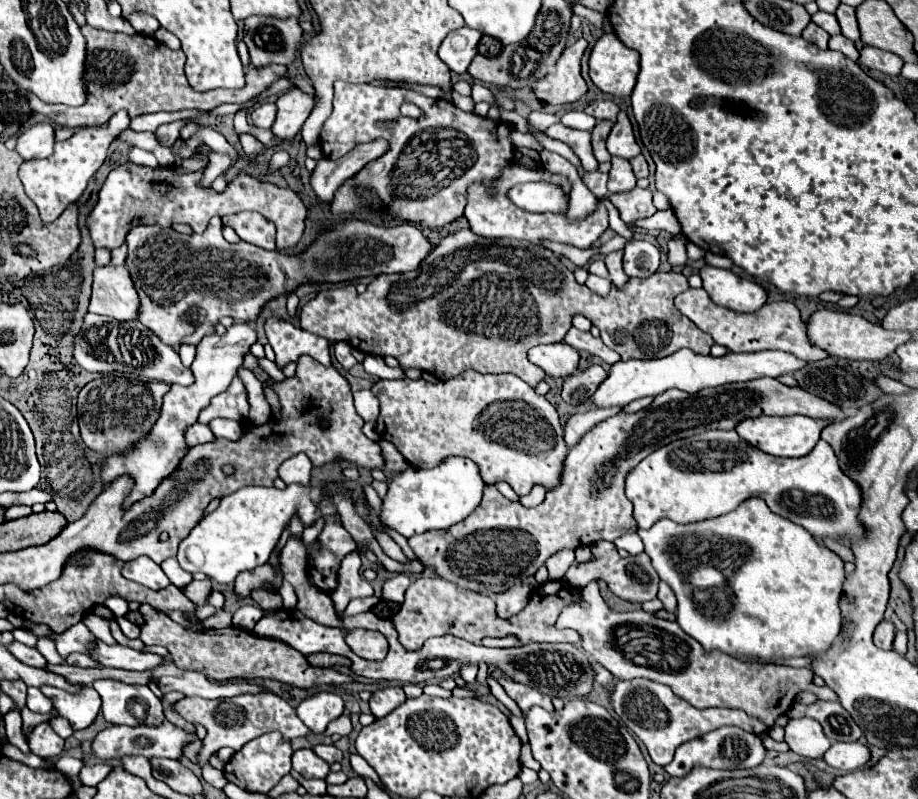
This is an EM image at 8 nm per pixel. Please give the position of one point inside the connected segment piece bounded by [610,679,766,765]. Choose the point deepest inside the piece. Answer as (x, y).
(662, 721)

